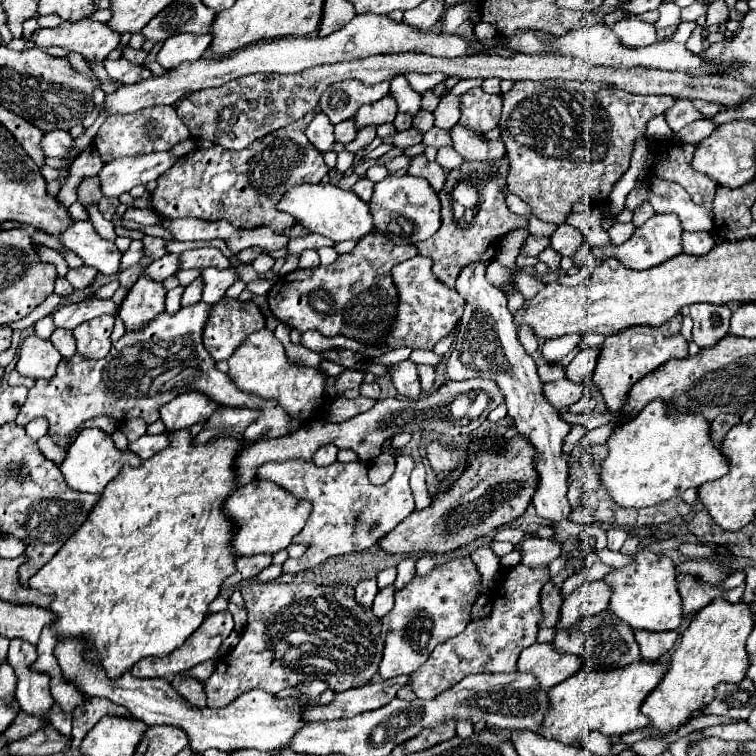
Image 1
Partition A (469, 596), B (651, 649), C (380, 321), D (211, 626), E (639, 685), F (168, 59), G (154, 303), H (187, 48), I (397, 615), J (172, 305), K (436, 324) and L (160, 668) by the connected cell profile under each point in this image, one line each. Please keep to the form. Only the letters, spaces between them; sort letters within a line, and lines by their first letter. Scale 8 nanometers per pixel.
A I
B
C
D L
E
F H
G
J
K

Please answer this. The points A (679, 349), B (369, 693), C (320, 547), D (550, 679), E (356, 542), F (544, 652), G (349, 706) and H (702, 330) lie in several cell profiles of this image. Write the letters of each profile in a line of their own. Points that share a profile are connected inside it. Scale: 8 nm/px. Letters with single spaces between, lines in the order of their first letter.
A
B G
C E
D F
H

